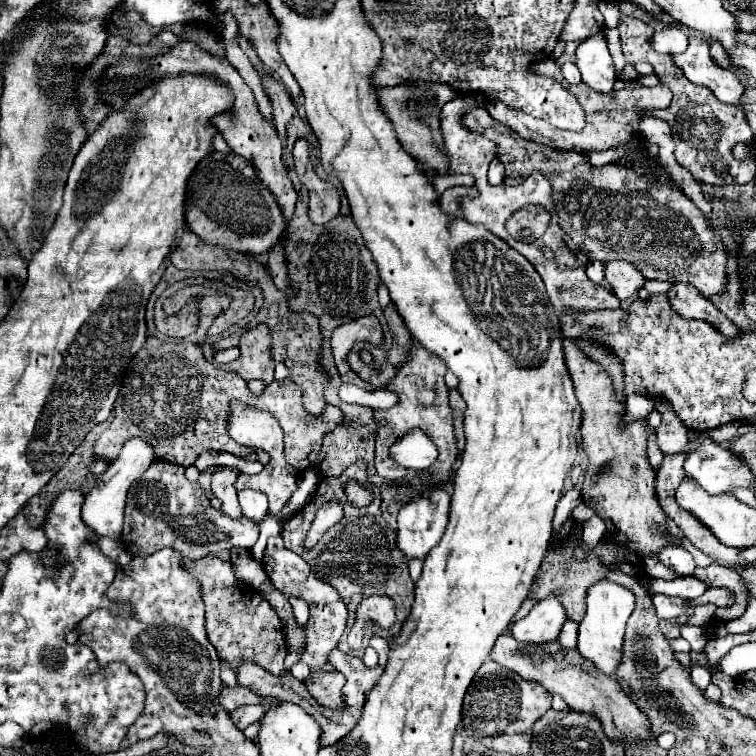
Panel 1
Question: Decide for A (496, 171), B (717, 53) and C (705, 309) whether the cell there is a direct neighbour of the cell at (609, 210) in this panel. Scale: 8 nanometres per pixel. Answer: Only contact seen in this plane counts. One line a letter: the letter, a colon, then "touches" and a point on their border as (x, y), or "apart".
A: touches (503, 169)
B: apart
C: touches (695, 288)

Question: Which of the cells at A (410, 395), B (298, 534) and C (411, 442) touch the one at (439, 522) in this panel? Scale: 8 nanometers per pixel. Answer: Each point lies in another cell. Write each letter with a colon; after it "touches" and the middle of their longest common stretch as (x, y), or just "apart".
A: touches (438, 487)
B: touches (397, 549)
C: apart

